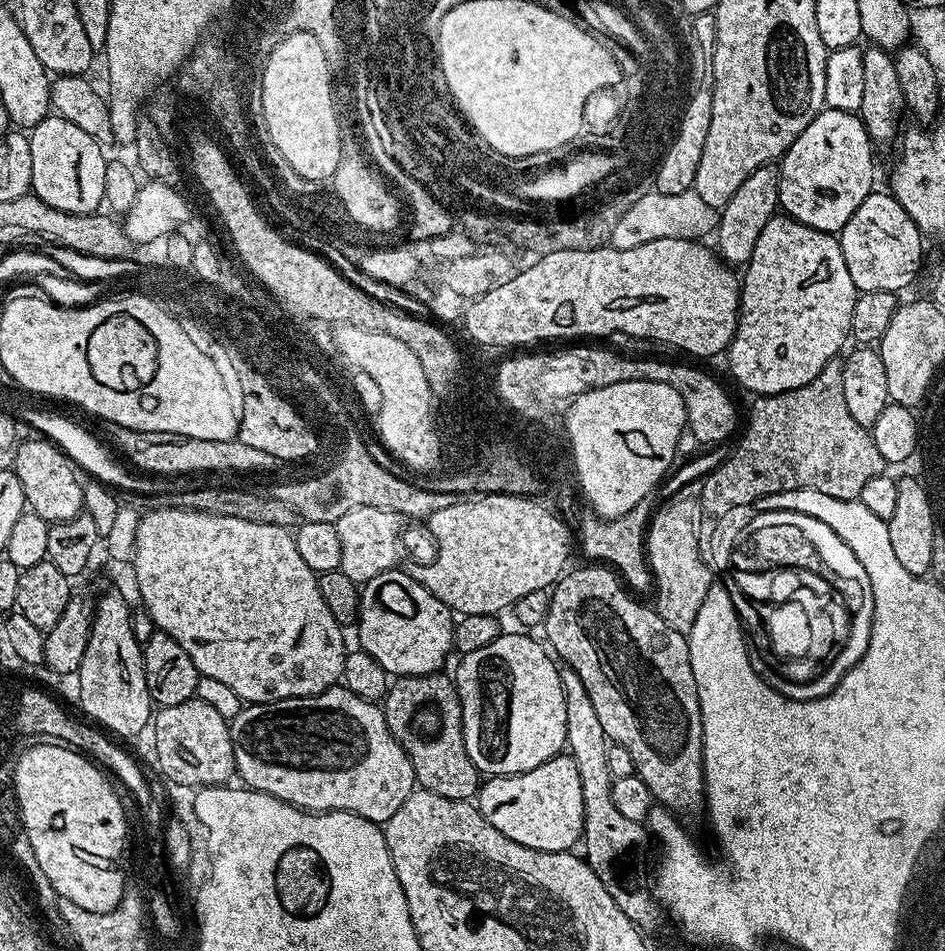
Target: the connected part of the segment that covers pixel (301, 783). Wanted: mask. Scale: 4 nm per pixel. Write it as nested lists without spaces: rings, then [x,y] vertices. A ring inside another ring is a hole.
[[[333,686],[317,696],[299,696],[289,700],[275,700],[272,704],[248,704],[241,707],[240,713],[230,721],[232,730],[232,745],[234,746],[234,762],[239,779],[254,792],[265,792],[267,796],[278,798],[282,802],[302,808],[305,812],[353,812],[372,821],[373,824],[383,825],[391,818],[394,810],[406,802],[406,798],[417,787],[416,775],[412,769],[410,758],[402,750],[402,746],[390,734],[390,726],[386,726],[383,707],[379,703],[358,698],[350,689],[343,686]]]

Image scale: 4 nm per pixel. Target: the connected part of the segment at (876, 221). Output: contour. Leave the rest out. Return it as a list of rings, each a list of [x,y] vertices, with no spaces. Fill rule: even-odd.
[[[874,190],[868,195],[838,236],[846,268],[859,293],[902,292],[915,280],[922,264],[923,233],[895,196],[884,192]]]

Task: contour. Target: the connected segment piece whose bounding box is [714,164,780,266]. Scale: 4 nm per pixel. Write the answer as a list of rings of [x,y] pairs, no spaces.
[[[763,164],[738,190],[734,190],[734,198],[719,213],[716,231],[714,233],[719,255],[729,265],[747,265],[748,259],[752,257],[754,242],[758,234],[762,234],[762,226],[770,222],[770,218],[777,215],[780,203],[780,173],[772,164]]]

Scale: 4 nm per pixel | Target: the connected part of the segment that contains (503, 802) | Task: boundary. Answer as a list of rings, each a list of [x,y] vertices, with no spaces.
[[[567,754],[552,756],[542,766],[518,776],[485,779],[478,793],[478,807],[494,830],[502,830],[506,838],[534,850],[566,852],[575,849],[584,835],[582,778]]]

